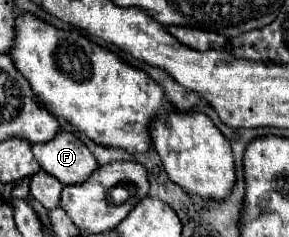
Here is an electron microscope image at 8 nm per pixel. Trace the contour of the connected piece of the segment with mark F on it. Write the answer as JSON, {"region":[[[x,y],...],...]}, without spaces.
{"region":[[[61,131],[47,143],[35,143],[33,155],[41,169],[63,185],[83,183],[99,165],[87,145],[73,133]]]}

